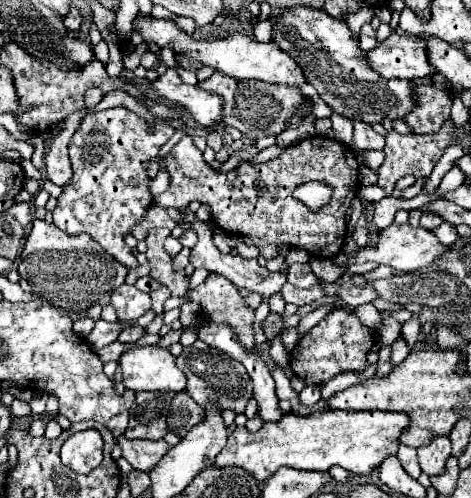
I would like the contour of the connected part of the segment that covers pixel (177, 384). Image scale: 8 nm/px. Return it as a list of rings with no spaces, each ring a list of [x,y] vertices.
[[[155,345],[135,347],[121,355],[125,389],[131,391],[173,391],[179,393],[187,385],[185,373],[175,365],[175,357],[169,349]]]

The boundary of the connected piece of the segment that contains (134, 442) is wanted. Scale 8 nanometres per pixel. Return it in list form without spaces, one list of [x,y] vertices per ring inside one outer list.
[[[123,435],[117,439],[123,449],[123,457],[131,463],[137,471],[151,471],[159,459],[171,449],[163,439],[159,441],[139,441],[139,439],[125,439]]]

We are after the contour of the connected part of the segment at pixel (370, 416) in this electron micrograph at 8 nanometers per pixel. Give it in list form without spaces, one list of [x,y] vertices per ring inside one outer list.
[[[329,409],[325,413],[311,413],[307,417],[283,415],[279,423],[265,423],[257,433],[247,431],[245,427],[237,427],[231,435],[223,451],[215,459],[215,467],[237,465],[247,469],[257,481],[267,481],[279,467],[293,467],[303,471],[329,471],[333,465],[339,465],[351,473],[367,475],[377,469],[387,457],[393,457],[399,449],[399,437],[407,429],[409,417],[407,413],[391,413],[391,411],[341,411]]]

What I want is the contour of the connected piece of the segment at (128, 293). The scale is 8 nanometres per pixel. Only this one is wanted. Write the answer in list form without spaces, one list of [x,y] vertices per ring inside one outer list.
[[[121,285],[111,295],[111,305],[115,307],[119,321],[133,321],[151,309],[151,297],[137,287]]]

